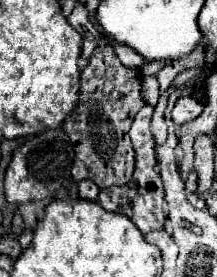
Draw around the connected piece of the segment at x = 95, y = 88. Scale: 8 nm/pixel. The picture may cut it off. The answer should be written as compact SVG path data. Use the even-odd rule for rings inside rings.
M99 46L89 58L89 66L81 72L81 100L63 122L63 130L75 148L71 176L77 182L91 180L99 188L111 188L123 186L131 180L135 168L135 150L129 138L129 128L135 114L143 106L145 100L141 98L141 70L123 66L111 46ZM107 76L115 78L115 88L109 96L103 94Z

